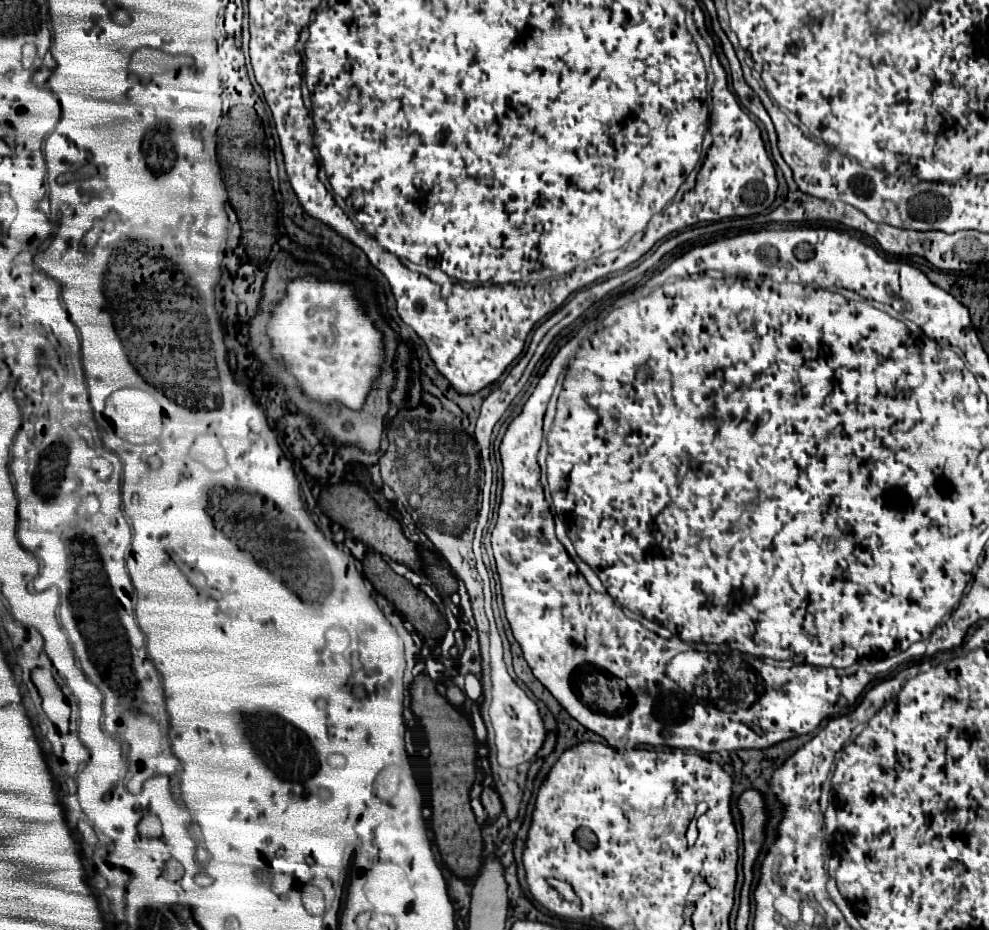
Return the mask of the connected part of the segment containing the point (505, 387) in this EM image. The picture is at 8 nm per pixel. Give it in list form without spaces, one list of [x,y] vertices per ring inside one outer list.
[[[504,380],[498,390],[494,390],[484,402],[482,402],[482,410],[476,422],[476,442],[480,446],[480,454],[488,456],[490,450],[490,436],[492,436],[492,428],[496,426],[496,422],[502,418],[502,414],[506,412],[506,408],[510,406],[510,402],[514,400],[514,396],[522,390],[526,380]]]

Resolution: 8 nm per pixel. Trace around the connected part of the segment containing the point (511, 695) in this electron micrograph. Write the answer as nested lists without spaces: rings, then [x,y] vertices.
[[[486,592],[486,614],[490,620],[490,658],[492,658],[492,684],[494,684],[494,700],[490,706],[490,718],[496,730],[498,764],[504,768],[516,768],[524,762],[530,762],[538,754],[538,750],[544,744],[546,730],[544,730],[544,720],[538,712],[538,706],[526,696],[526,692],[506,672],[506,664],[502,660],[502,640],[494,624],[488,592]]]

